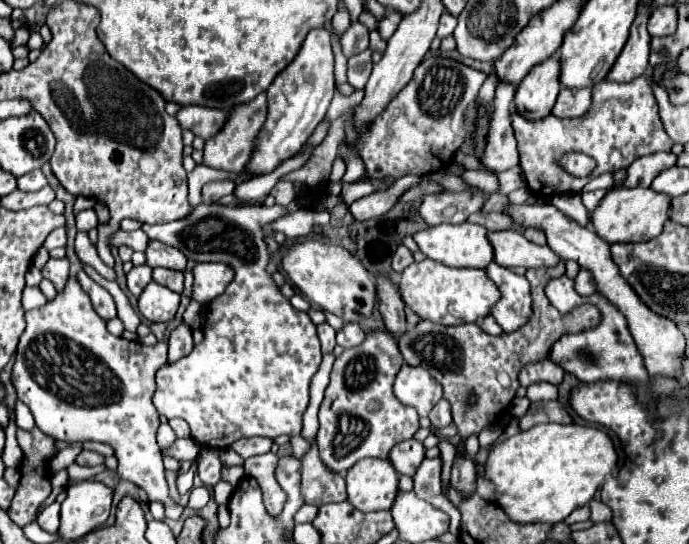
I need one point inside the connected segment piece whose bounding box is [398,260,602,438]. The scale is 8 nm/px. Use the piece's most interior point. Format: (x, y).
(479, 373)

